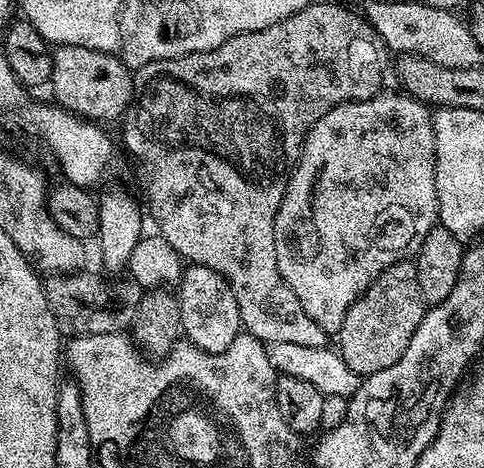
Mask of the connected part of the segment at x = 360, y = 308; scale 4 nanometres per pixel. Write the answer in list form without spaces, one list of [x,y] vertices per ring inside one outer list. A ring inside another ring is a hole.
[[[410,260],[389,265],[366,289],[365,293],[352,304],[352,308],[345,313],[344,322],[336,332],[336,338],[338,338],[336,348],[348,368],[361,377],[375,374],[384,368],[390,368],[404,354],[404,349],[407,348],[408,341],[419,327],[425,311],[426,303],[420,292],[417,265]]]

